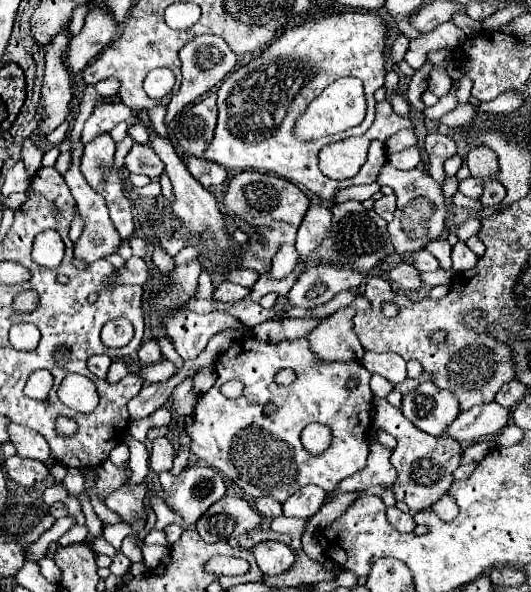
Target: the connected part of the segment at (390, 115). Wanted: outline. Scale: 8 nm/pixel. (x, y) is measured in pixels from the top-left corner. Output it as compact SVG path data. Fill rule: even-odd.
M383 100L377 102L377 110L375 110L375 122L373 126L367 130L367 138L369 140L379 140L379 142L387 142L389 136L397 134L399 130L405 128L415 128L413 120L407 116L399 116L393 112L391 102Z

